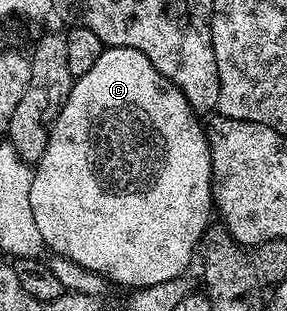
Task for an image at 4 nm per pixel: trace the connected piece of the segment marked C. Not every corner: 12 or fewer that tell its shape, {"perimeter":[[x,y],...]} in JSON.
{"perimeter":[[103,48],[33,166],[42,244],[131,290],[211,224],[210,148]]}

